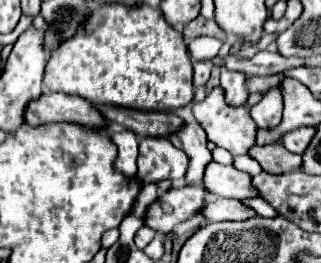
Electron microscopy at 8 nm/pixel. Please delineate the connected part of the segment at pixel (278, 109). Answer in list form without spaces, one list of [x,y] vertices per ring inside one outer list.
[[[279,88],[267,92],[257,106],[251,108],[251,118],[255,120],[257,128],[277,128],[281,124],[283,112],[283,96]]]

